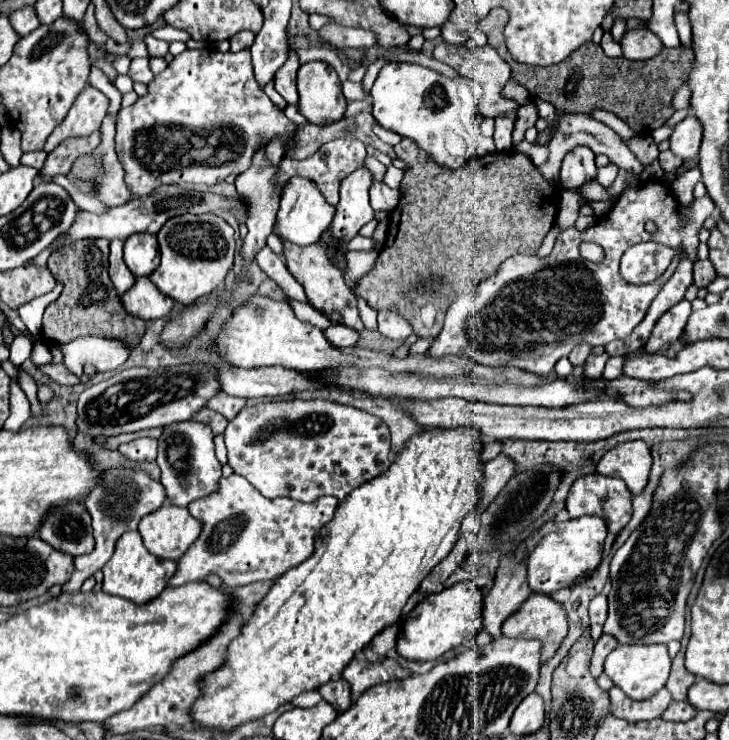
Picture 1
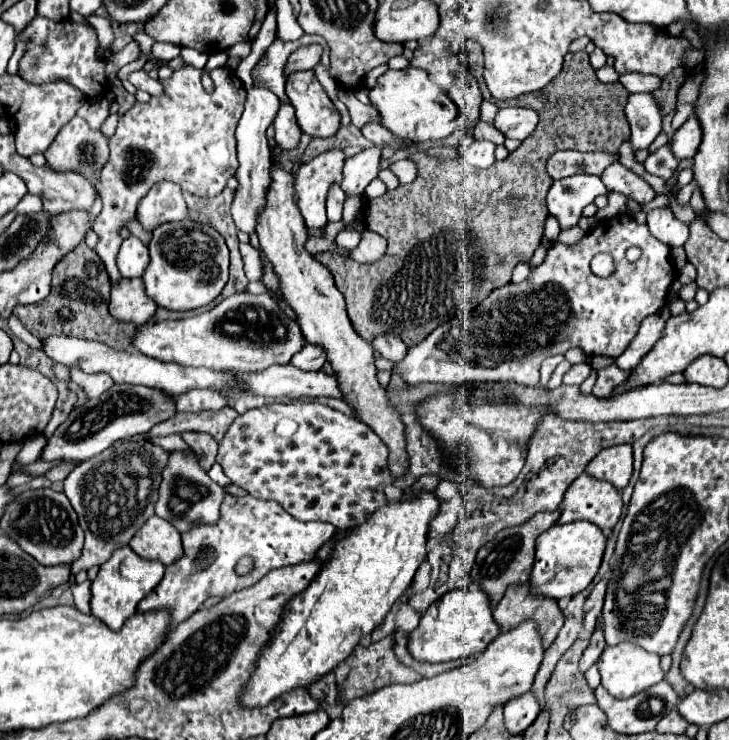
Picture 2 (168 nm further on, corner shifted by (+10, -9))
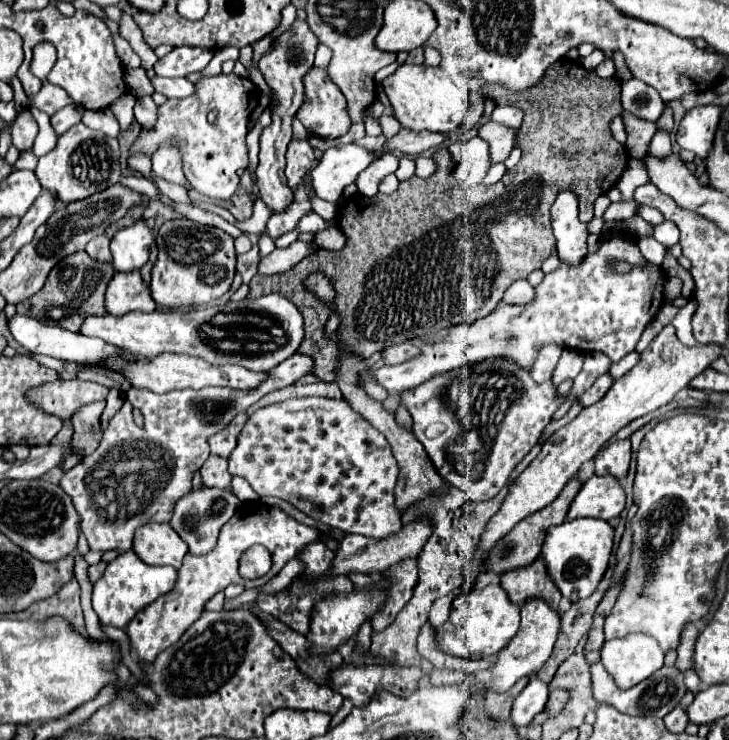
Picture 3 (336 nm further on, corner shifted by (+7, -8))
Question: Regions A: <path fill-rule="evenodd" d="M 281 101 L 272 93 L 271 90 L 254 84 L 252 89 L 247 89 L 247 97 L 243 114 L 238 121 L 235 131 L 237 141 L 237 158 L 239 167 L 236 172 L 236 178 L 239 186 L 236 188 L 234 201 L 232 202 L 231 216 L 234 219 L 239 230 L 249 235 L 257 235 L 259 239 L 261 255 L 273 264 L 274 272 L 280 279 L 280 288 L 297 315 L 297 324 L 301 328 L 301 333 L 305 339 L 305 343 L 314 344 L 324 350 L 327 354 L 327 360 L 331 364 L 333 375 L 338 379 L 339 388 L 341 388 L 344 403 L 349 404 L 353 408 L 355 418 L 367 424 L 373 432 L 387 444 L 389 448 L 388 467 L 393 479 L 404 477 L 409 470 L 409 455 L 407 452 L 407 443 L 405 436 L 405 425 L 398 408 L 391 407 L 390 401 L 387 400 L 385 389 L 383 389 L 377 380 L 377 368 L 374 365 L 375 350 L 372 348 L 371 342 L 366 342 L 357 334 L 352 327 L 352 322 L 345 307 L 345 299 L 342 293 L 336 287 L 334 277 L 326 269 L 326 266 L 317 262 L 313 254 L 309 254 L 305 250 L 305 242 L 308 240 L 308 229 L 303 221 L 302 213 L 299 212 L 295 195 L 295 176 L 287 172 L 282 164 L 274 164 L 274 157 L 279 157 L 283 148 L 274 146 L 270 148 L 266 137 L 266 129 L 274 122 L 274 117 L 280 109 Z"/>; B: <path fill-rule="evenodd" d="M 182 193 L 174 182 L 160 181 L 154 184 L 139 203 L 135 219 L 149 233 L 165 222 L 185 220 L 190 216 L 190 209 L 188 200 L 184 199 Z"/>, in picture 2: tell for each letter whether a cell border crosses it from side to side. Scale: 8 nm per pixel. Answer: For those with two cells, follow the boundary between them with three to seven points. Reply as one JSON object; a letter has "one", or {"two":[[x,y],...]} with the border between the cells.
{"A":{"two":[[271,148],[268,174],[270,181],[265,192],[265,204],[256,217],[254,233]]},"B":"one"}

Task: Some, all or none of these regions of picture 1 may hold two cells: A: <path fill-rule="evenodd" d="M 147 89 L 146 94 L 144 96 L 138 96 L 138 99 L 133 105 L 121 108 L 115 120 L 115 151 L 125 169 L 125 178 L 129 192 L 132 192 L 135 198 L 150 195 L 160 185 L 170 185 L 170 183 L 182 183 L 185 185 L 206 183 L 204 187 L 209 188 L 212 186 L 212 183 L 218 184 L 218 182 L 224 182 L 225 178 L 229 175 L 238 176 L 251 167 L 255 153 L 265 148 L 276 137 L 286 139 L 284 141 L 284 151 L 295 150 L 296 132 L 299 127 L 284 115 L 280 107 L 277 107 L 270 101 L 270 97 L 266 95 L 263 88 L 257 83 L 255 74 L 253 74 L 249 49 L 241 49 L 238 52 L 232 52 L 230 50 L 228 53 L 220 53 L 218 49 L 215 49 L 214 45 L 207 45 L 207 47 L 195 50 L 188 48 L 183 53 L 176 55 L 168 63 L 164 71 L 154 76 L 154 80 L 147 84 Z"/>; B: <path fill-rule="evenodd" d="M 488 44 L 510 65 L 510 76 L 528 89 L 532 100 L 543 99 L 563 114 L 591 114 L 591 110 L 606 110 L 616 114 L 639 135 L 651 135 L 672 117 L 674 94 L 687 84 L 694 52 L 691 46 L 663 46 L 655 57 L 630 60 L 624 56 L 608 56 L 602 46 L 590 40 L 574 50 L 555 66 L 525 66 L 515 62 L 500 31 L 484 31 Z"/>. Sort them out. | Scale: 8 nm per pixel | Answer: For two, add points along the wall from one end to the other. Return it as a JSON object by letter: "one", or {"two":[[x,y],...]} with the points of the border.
{"A":"one","B":"one"}

